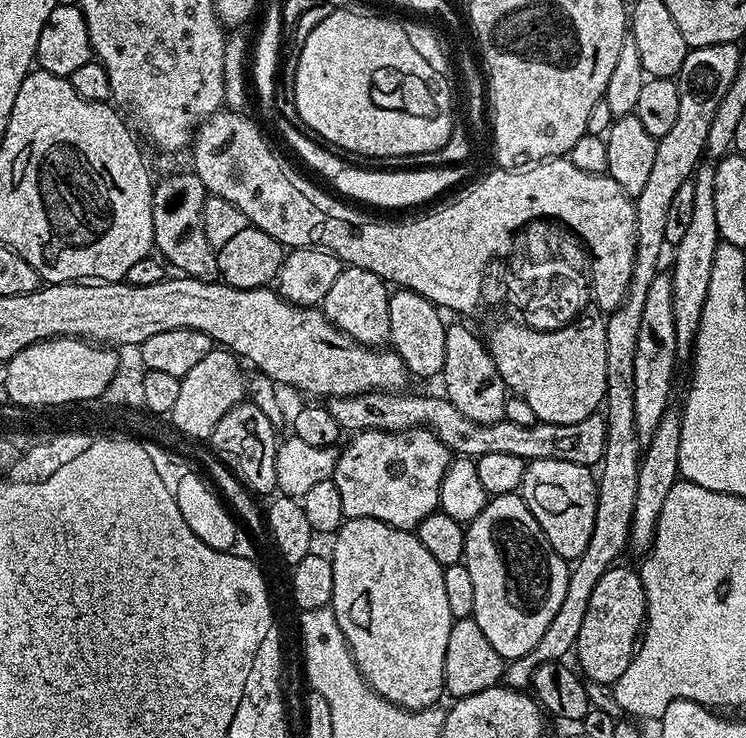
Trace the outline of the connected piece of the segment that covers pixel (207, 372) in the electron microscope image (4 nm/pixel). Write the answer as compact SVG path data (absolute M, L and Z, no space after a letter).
M216 346L206 354L206 358L202 358L202 362L197 362L186 375L180 377L178 402L174 402L170 420L176 423L182 435L207 441L214 434L214 426L218 426L222 414L230 411L235 404L245 403L244 372L239 363L241 361L233 353Z

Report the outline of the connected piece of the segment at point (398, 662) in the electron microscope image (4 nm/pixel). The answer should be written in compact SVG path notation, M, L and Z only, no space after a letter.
M358 518L357 520L345 519L340 525L340 531L335 533L330 551L332 569L334 570L334 594L332 595L331 610L342 634L346 638L348 648L352 652L354 662L366 681L375 692L382 698L386 698L391 704L396 704L400 708L409 710L419 710L421 708L431 708L437 703L439 696L445 695L444 691L444 667L446 666L446 642L450 639L452 629L452 615L450 605L446 599L446 589L442 582L444 568L427 552L426 546L411 531L403 528L391 528L388 524L383 524L370 518Z

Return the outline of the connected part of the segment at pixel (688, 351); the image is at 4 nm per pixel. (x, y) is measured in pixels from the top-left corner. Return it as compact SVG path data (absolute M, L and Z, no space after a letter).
M701 162L696 165L691 179L694 186L694 211L682 242L674 245L672 256L672 289L674 290L674 338L677 339L676 355L691 357L696 335L700 329L702 306L706 306L706 290L710 290L710 269L714 266L714 250L722 242L718 234L718 222L714 211L714 174L716 165Z

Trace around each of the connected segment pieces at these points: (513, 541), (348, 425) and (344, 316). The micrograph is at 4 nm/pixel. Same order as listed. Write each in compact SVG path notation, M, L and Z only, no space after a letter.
M507 492L491 497L482 514L466 525L462 563L470 570L474 585L471 619L478 622L490 646L506 662L530 654L542 642L546 626L550 626L562 598L566 598L570 568L552 549L521 496Z
M399 391L399 392L363 392L362 394L354 394L353 396L334 396L334 397L331 397L331 399L327 401L326 406L330 410L330 414L334 414L334 422L338 422L338 426L345 433L355 434L358 432L369 432L370 430L382 430L383 432L401 432L402 430L406 430L407 428L428 428L430 429L430 431L432 431L435 434L435 436L438 437L438 439L440 439L442 443L444 443L444 445L449 450L455 453L456 456L470 456L470 457L475 458L475 457L481 456L482 454L514 454L514 458L522 458L525 462L529 460L557 460L558 462L574 462L578 466L586 466L587 468L591 468L591 469L595 469L597 465L599 465L600 461L604 459L604 451L606 450L606 426L608 425L608 421L607 419L605 419L603 415L601 415L599 411L595 412L594 414L590 414L590 418L582 418L582 422L566 422L565 424L559 424L558 422L550 422L549 424L541 424L538 422L534 426L518 426L514 422L510 422L509 420L506 420L506 419L499 420L498 422L494 422L493 424L479 424L478 422L470 422L470 418L466 418L466 414L462 414L462 410L458 410L458 406L454 406L453 404L451 404L448 401L448 399L445 398L443 395L440 395L440 396L404 396L404 395L408 395L408 394L403 394L401 391Z
M351 266L341 267L338 278L326 290L326 298L322 305L324 317L359 344L384 346L389 343L390 334L390 295L389 285L385 284L378 274L370 274L370 270L362 270Z

